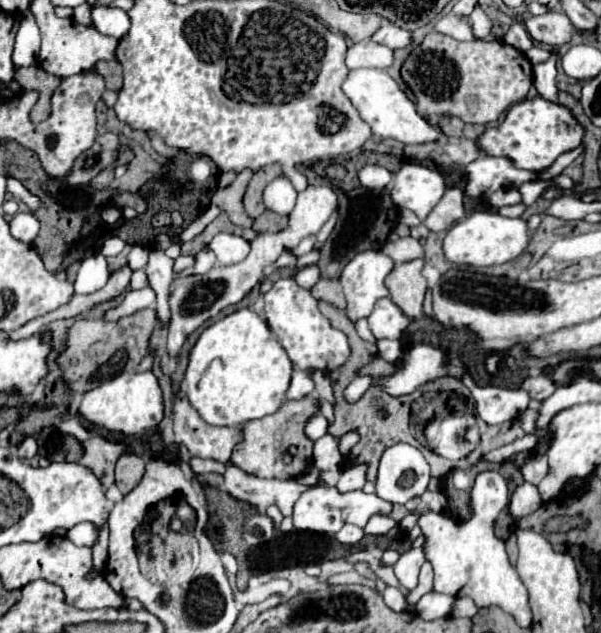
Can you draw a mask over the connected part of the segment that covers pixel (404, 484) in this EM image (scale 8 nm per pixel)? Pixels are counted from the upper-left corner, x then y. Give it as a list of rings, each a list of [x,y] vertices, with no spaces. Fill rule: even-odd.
[[[397,443],[397,445],[385,449],[385,453],[381,455],[379,473],[377,473],[377,481],[375,481],[375,493],[389,503],[405,505],[409,499],[421,497],[425,493],[429,479],[431,479],[429,465],[427,465],[425,457],[421,455],[421,451],[407,443]]]

